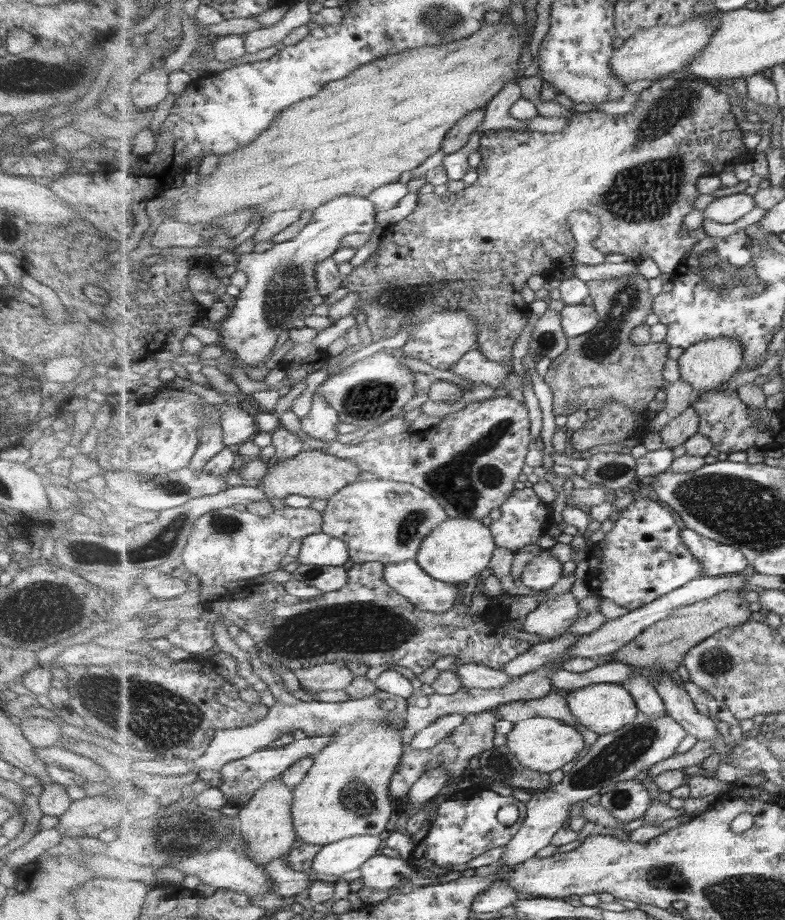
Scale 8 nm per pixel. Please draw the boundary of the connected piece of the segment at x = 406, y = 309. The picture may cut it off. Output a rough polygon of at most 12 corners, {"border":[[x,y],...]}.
{"border":[[730,97],[480,136],[342,282],[373,340],[466,310],[511,364],[521,292],[576,249],[674,274],[697,178],[735,170]]}

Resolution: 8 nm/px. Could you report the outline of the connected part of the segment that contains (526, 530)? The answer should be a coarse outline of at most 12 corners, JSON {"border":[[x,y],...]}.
{"border":[[517,489],[491,522],[496,545],[521,550],[553,524],[551,506]]}

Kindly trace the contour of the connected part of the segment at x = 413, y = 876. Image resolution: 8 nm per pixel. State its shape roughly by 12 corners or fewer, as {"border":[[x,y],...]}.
{"border":[[375,855],[361,868],[363,884],[391,889],[438,883],[416,874],[409,859]]}

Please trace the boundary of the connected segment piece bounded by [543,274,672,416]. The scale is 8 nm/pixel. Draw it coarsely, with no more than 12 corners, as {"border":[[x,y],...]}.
{"border":[[640,274],[590,280],[600,323],[544,375],[553,412],[645,412],[670,344],[630,334],[653,313]]}

